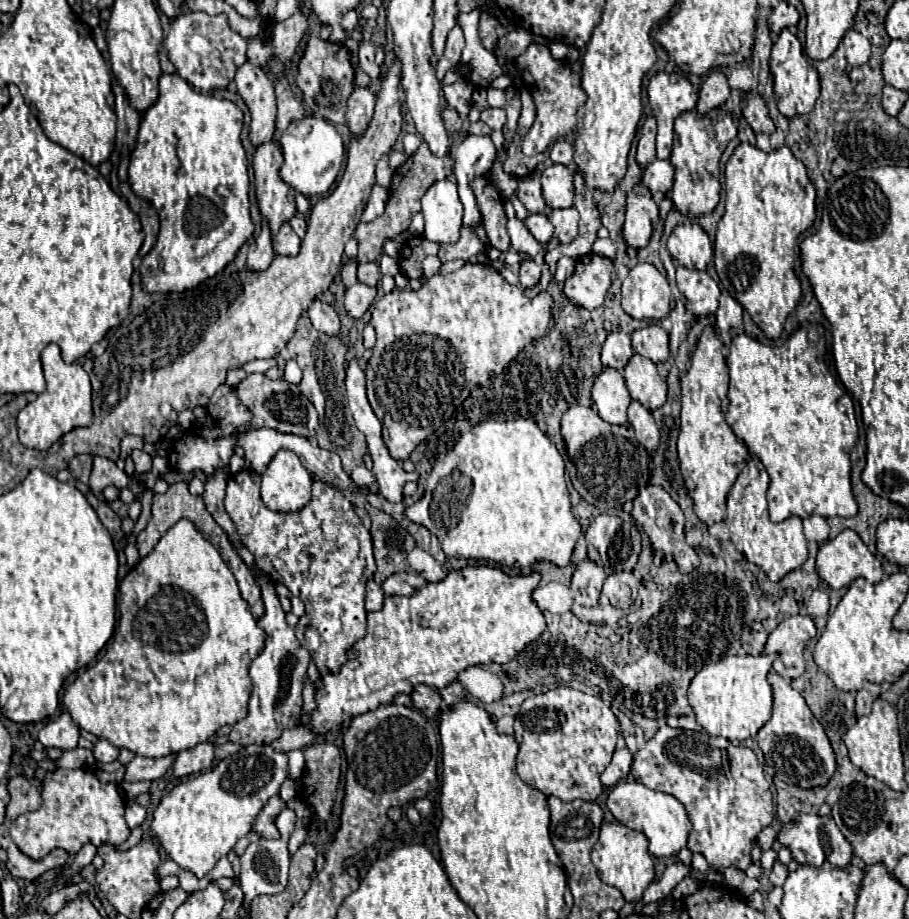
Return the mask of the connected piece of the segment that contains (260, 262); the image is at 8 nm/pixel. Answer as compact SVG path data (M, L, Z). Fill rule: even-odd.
M263 222L261 234L255 238L255 242L249 246L249 256L247 256L247 268L253 272L263 272L269 268L271 260L275 258L273 246L271 246L271 234L267 222Z

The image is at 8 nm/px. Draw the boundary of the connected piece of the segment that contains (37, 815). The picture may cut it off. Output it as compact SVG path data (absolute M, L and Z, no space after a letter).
M57 768L43 780L43 804L35 812L21 814L13 820L11 840L29 858L45 858L51 850L63 848L69 854L77 854L85 842L95 844L123 844L131 830L125 824L125 798L119 794L119 786L103 782L91 768L65 770Z

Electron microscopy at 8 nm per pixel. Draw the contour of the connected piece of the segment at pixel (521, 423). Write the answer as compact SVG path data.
M527 418L507 422L487 420L463 434L455 448L433 466L427 480L427 492L419 502L407 508L407 516L439 538L447 558L487 560L513 572L527 570L541 560L555 566L567 566L575 542L581 536L581 526L571 512L571 500L563 478L563 458L539 426Z

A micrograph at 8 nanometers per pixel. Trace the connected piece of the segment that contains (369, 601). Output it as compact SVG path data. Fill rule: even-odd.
M369 580L365 592L365 608L367 612L373 612L373 610L381 610L381 606L383 606L383 590L373 580Z

